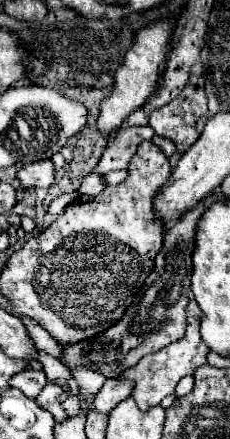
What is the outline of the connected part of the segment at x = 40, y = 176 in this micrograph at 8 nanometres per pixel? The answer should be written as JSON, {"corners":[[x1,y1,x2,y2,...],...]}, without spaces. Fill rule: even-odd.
{"corners":[[51,160,33,162,23,166,17,172,17,178,23,188,49,188,55,178,55,166]]}

